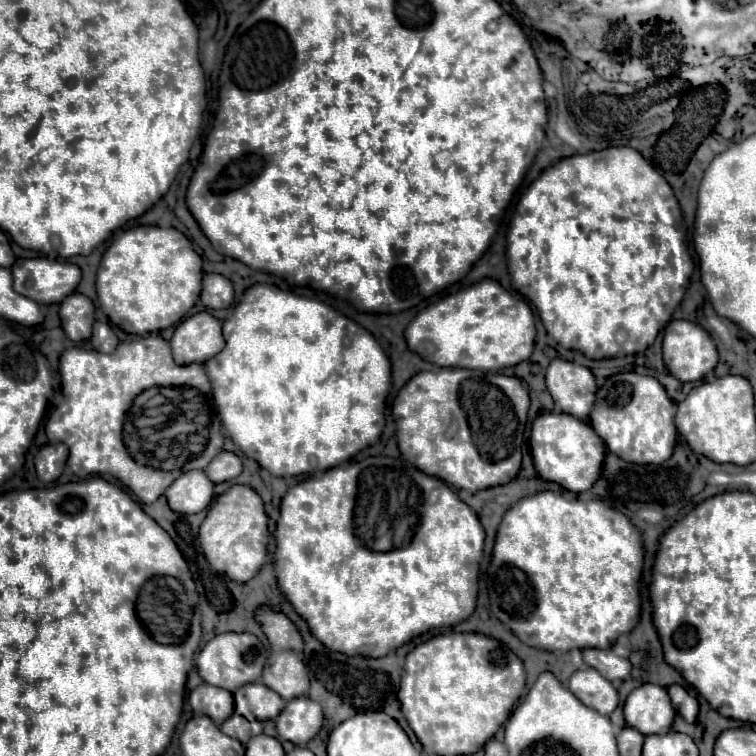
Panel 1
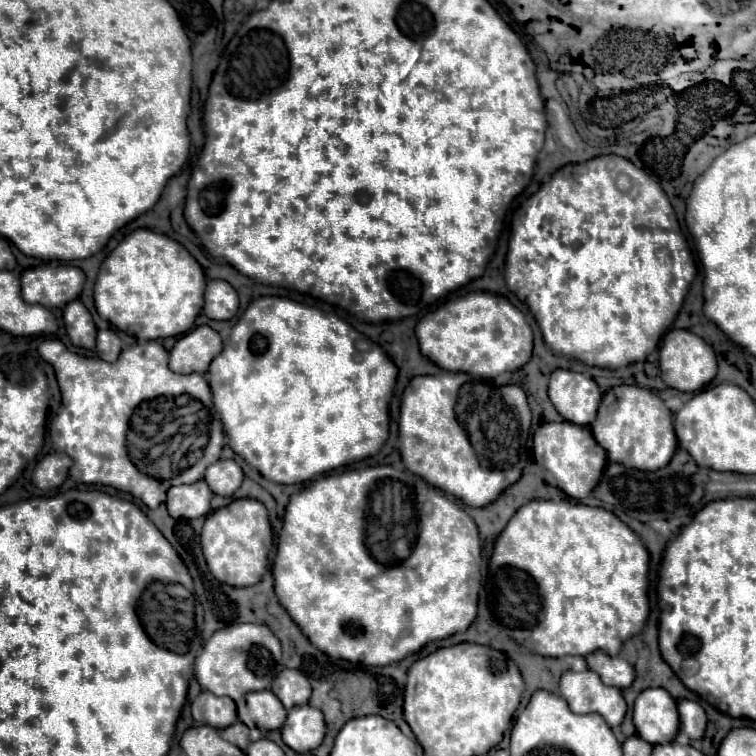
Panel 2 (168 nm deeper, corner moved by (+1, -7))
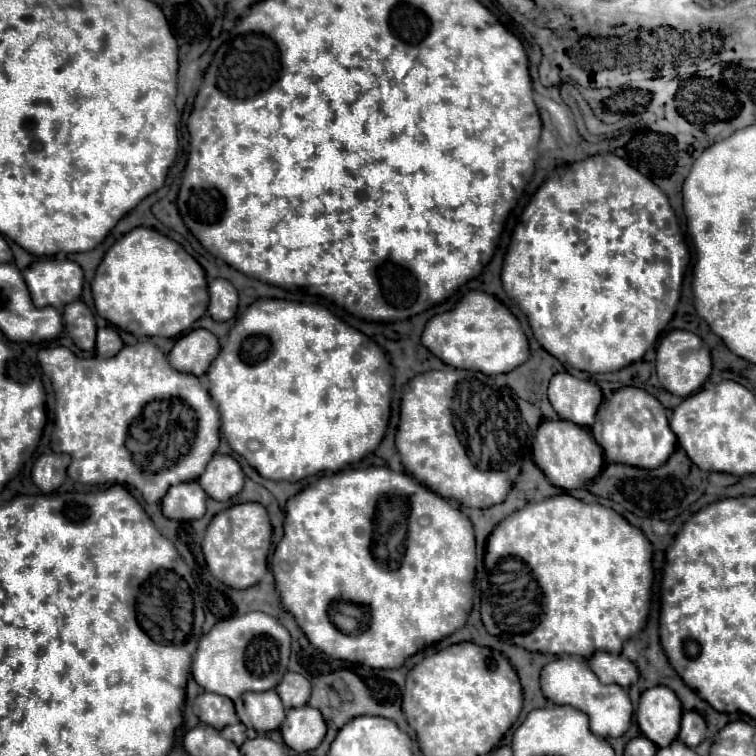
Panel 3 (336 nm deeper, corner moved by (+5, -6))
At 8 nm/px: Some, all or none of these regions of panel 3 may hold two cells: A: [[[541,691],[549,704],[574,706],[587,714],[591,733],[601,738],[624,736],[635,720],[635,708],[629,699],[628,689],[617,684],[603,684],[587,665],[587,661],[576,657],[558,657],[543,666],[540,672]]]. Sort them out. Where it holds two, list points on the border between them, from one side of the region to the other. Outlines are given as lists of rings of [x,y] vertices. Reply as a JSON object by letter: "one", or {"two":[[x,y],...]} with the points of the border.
{"A":"one"}

